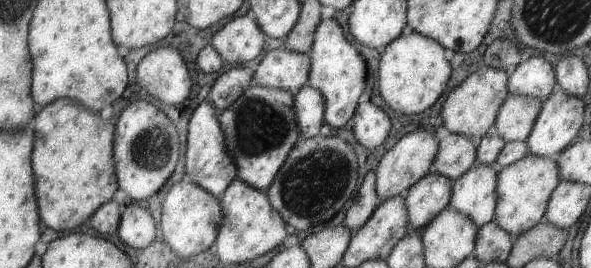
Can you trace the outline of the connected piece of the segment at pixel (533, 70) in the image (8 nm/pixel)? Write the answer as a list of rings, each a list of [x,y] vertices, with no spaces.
[[[529,57],[519,63],[507,76],[507,91],[512,95],[525,95],[544,101],[557,87],[555,71],[544,57]]]

